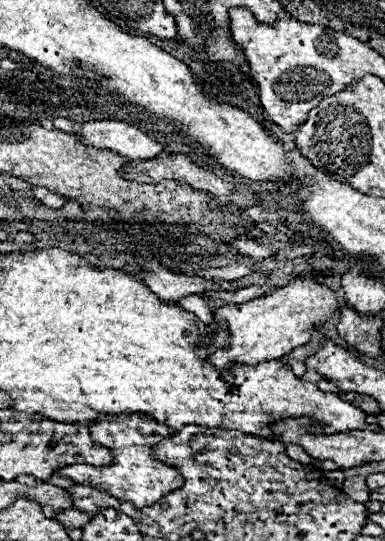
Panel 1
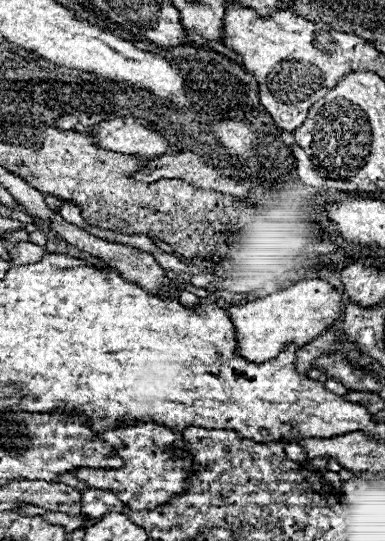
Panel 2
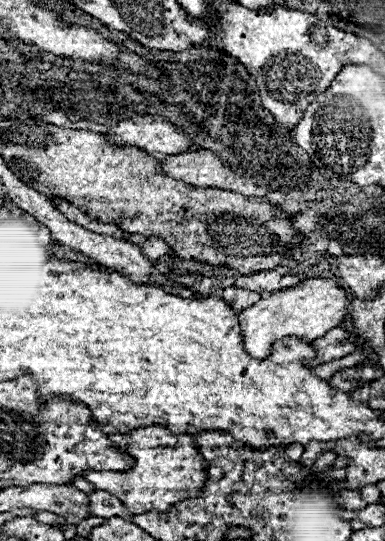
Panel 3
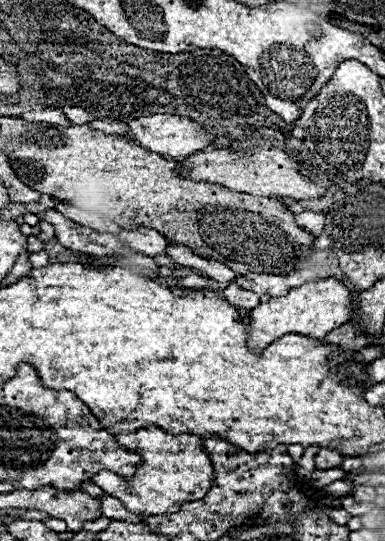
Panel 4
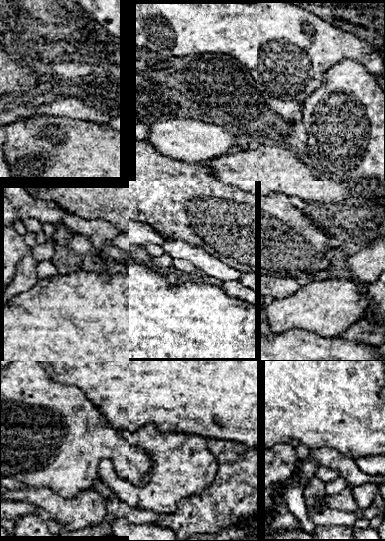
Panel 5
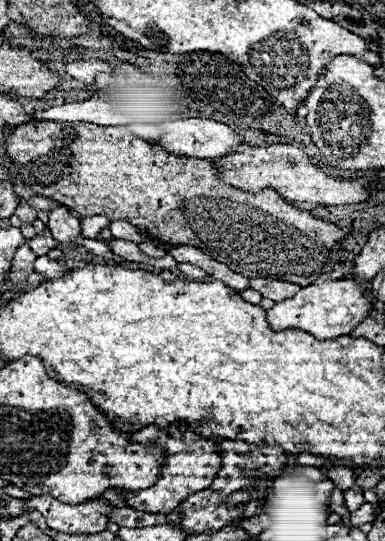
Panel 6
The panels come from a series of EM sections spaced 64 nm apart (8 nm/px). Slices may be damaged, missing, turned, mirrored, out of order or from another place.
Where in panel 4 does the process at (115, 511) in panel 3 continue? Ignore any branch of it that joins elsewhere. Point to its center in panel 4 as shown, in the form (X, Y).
(110, 508)

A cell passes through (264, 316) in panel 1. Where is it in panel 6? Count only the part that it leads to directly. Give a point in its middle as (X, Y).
(328, 311)

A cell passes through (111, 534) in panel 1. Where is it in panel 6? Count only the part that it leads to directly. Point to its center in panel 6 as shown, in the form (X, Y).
(162, 540)

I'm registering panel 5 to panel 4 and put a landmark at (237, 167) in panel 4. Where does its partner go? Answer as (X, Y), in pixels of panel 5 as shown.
(244, 170)

